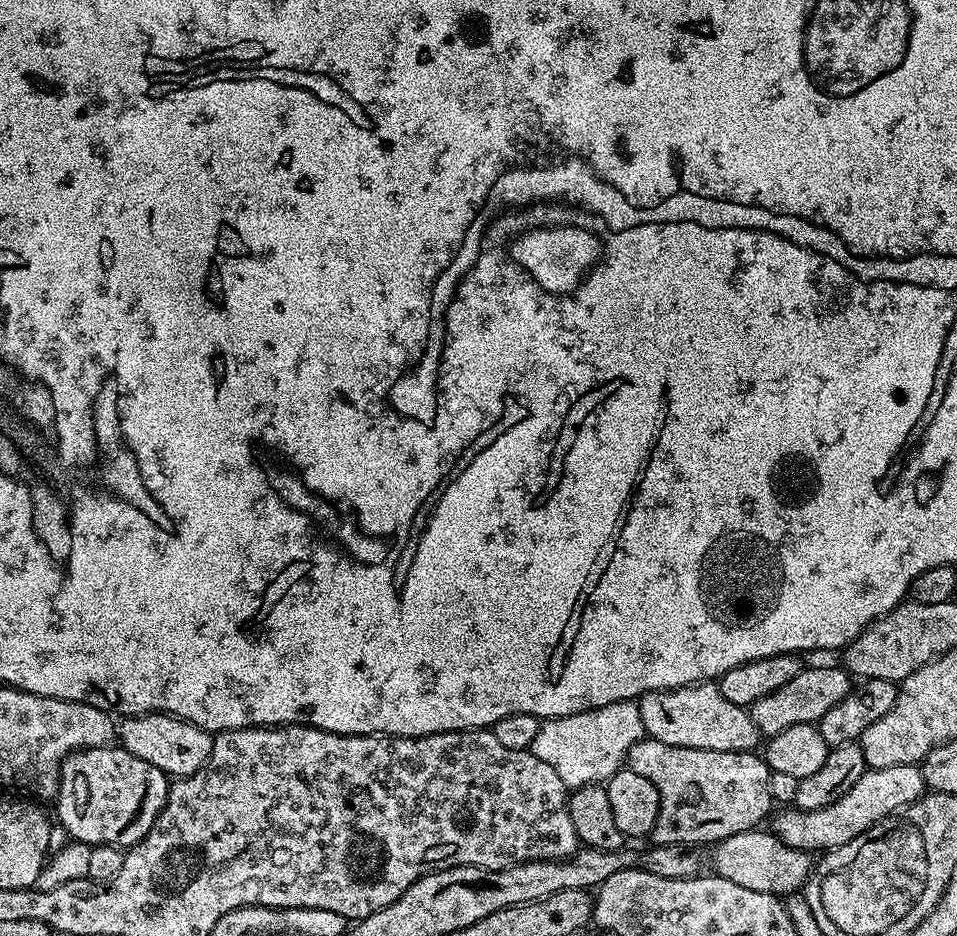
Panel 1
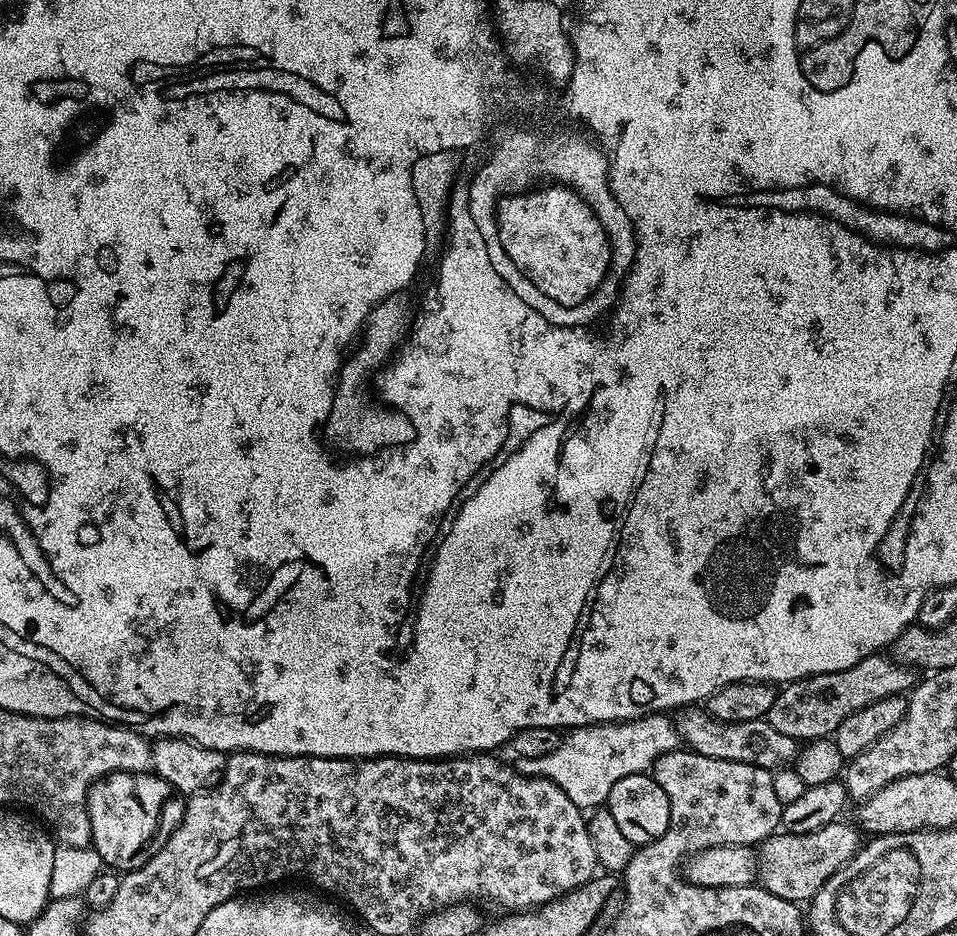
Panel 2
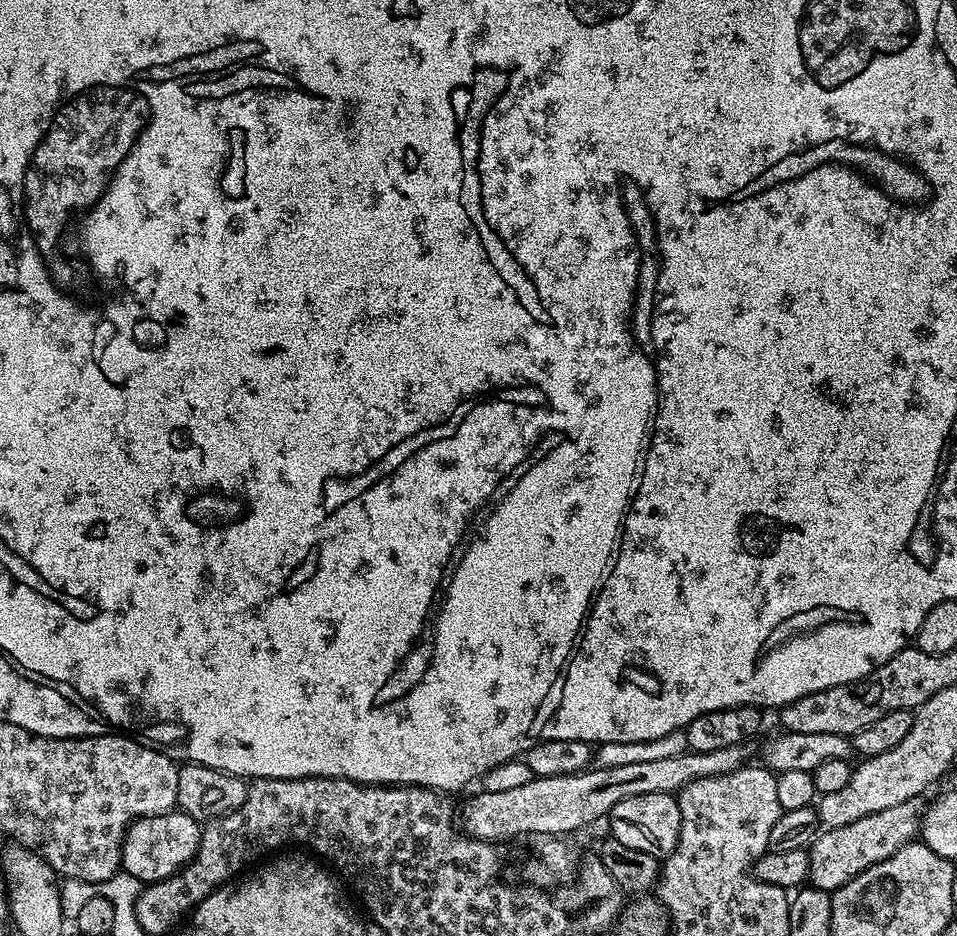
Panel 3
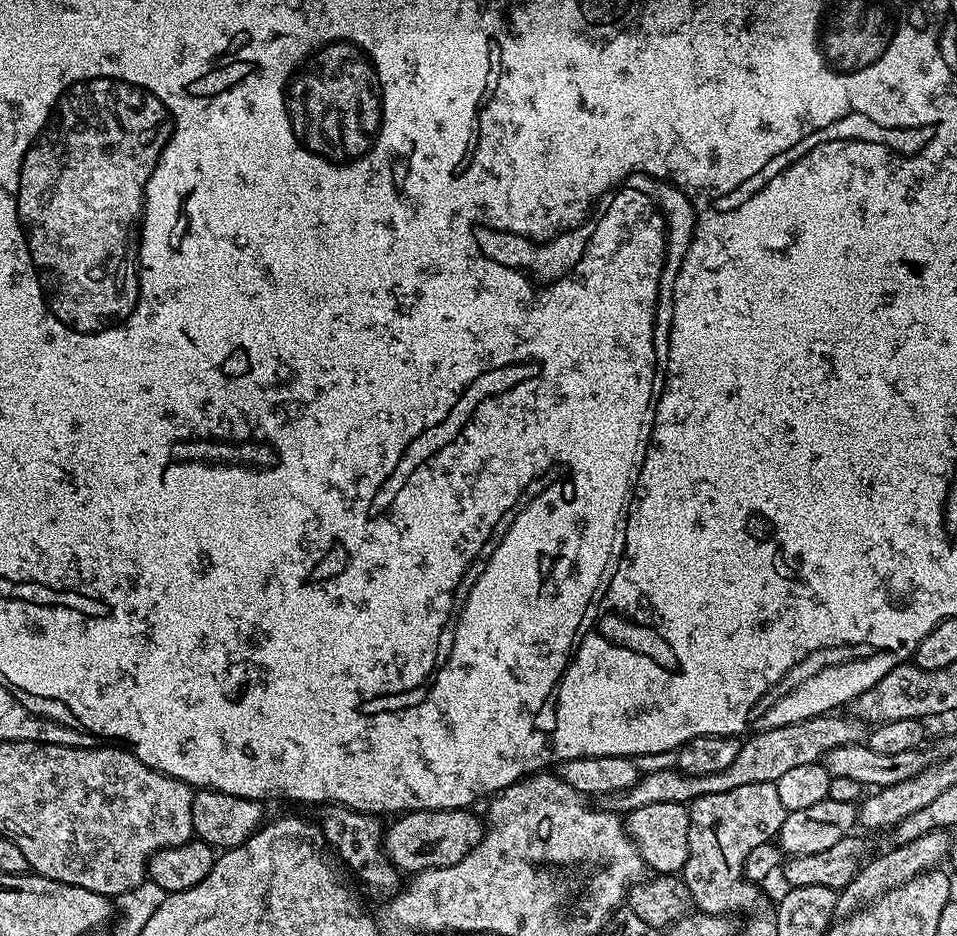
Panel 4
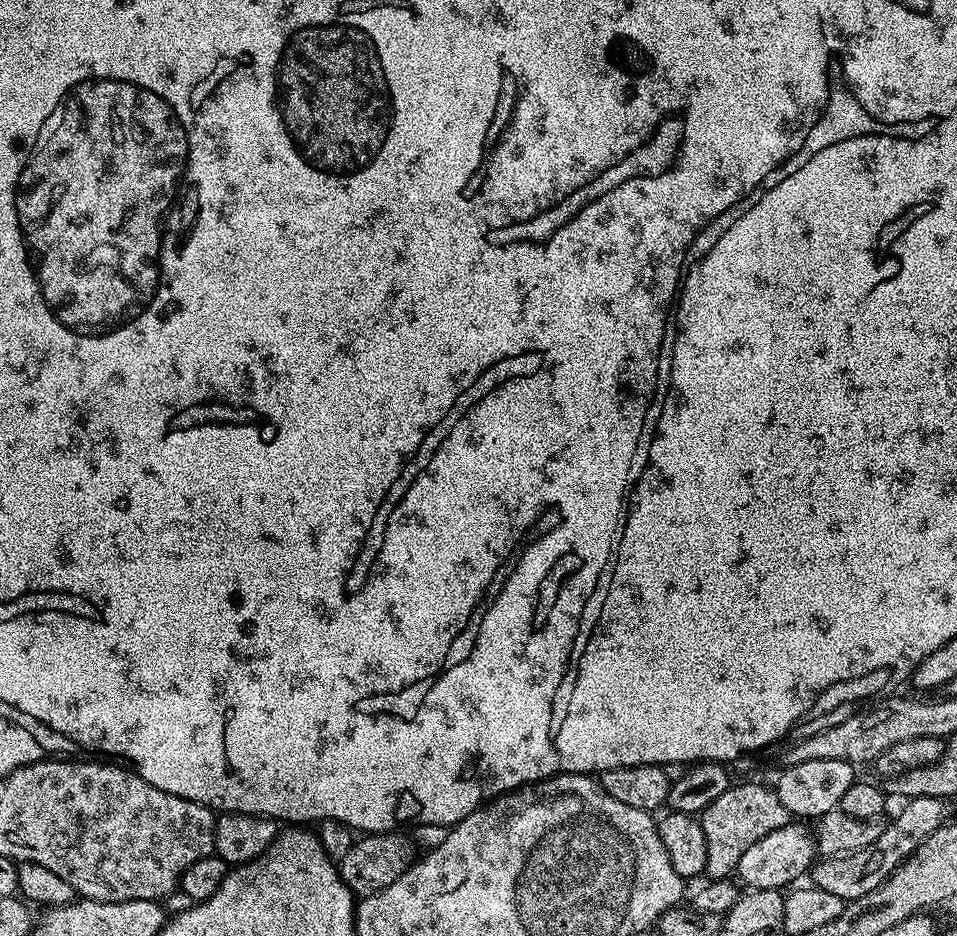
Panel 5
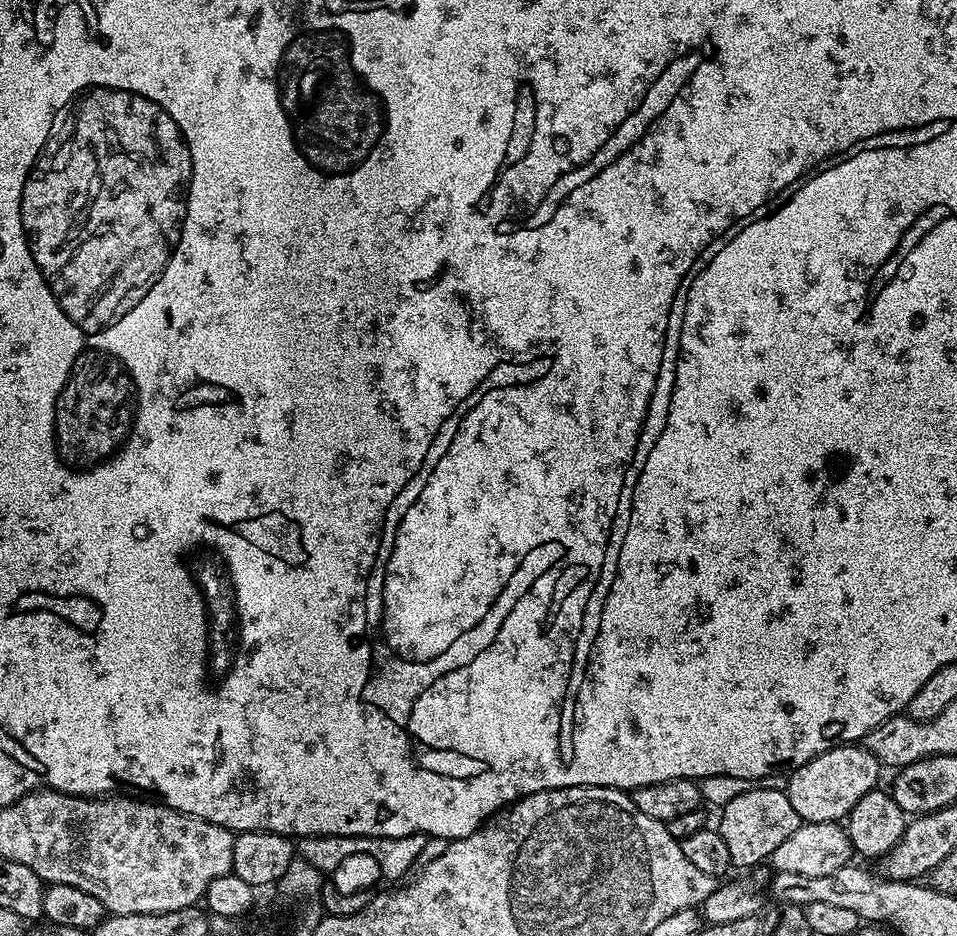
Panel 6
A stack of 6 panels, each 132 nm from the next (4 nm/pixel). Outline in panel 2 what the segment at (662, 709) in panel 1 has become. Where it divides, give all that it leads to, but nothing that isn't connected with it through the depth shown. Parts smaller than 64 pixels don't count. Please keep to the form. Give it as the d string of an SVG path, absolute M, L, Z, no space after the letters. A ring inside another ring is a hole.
M689 706L675 713L676 733L691 751L706 758L722 758L726 762L746 762L750 766L775 770L789 767L795 761L798 741L786 734L778 734L765 718L754 722L726 722L716 720L703 707Z

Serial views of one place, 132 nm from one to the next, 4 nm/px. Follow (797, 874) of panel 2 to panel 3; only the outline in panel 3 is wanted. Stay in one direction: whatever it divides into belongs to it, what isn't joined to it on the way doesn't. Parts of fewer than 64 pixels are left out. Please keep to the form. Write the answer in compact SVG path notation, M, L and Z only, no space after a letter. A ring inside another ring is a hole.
M915 796L906 802L898 802L898 806L890 806L890 810L866 814L866 818L850 822L850 826L838 826L821 831L821 836L819 833L808 848L808 880L811 887L831 894L858 874L862 874L862 870L890 858L890 854L902 850L902 846L913 843L917 839L925 807L925 801Z

